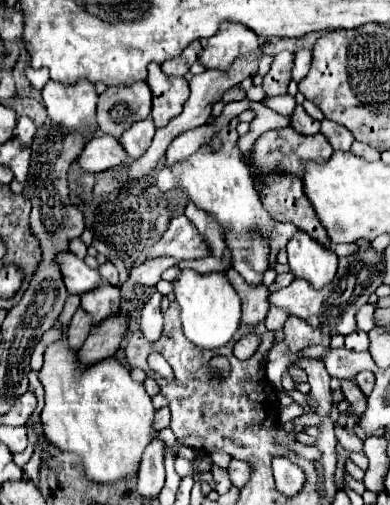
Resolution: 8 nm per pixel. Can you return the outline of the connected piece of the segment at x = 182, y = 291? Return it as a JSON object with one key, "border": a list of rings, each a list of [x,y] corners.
{"border":[[[182,270],[174,280],[176,302],[180,304],[180,318],[184,336],[202,350],[218,350],[226,346],[238,330],[240,298],[234,294],[228,278],[220,272],[198,274],[196,270]]]}

